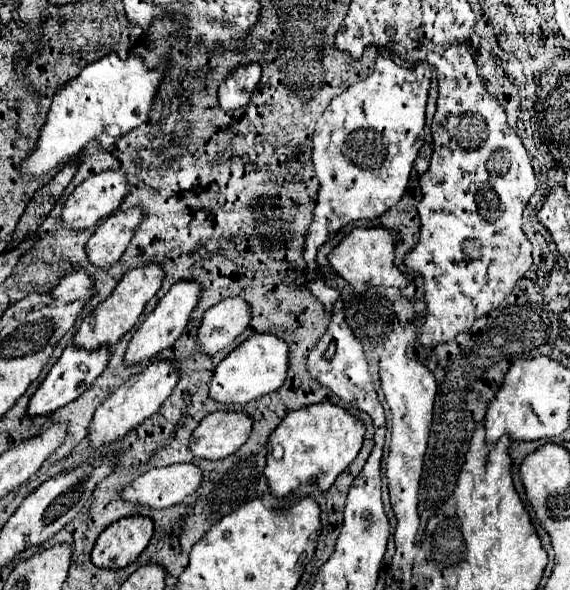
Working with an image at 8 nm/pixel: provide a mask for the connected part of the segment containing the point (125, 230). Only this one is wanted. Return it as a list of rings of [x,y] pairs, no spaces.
[[[139,209],[129,211],[115,211],[105,223],[101,223],[95,233],[87,241],[87,257],[95,267],[109,269],[123,257],[123,251],[127,249],[133,229],[141,221]]]

